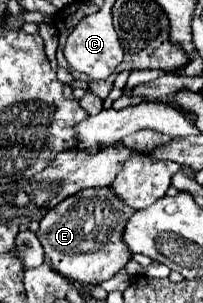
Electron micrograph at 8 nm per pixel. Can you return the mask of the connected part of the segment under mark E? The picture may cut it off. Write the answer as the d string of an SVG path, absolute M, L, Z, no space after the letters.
M111 186L85 188L65 198L45 214L37 230L37 238L45 248L45 262L53 270L59 270L59 274L85 284L109 280L131 260L131 252L123 242L123 230L131 214L135 214L135 210L127 206Z

